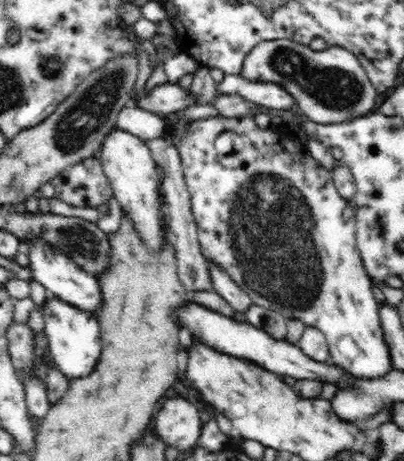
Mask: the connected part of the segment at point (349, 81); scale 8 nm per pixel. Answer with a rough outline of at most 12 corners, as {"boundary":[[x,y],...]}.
{"boundary":[[264,40],[246,80],[280,84],[313,123],[367,115],[377,88],[347,48]]}

